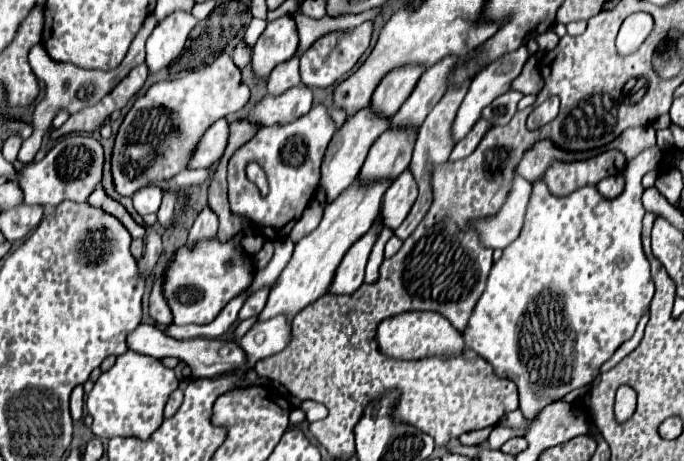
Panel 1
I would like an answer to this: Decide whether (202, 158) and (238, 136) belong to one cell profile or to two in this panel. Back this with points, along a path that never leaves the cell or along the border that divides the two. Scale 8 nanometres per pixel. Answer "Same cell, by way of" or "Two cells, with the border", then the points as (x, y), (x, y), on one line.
Two cells, with the border (222, 158), (228, 144), (229, 126)

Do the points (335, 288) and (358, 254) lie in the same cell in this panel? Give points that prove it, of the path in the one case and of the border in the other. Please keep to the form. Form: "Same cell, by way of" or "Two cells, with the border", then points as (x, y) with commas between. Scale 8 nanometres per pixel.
Same cell, by way of (351, 272)

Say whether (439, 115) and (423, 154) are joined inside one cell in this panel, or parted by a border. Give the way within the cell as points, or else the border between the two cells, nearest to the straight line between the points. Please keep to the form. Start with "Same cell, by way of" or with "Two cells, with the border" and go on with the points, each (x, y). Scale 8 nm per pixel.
Same cell, by way of (430, 133)

